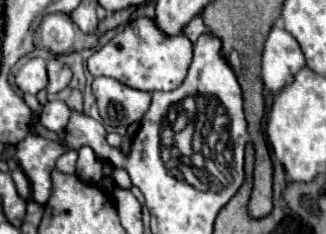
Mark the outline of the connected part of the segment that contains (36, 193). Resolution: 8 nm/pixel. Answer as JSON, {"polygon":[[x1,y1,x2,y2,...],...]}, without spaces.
{"polygon":[[32,134,16,145,17,160,32,184,32,198,38,204,46,204,52,194,51,172,62,152,66,152,66,148,58,142,46,144,46,138]]}

